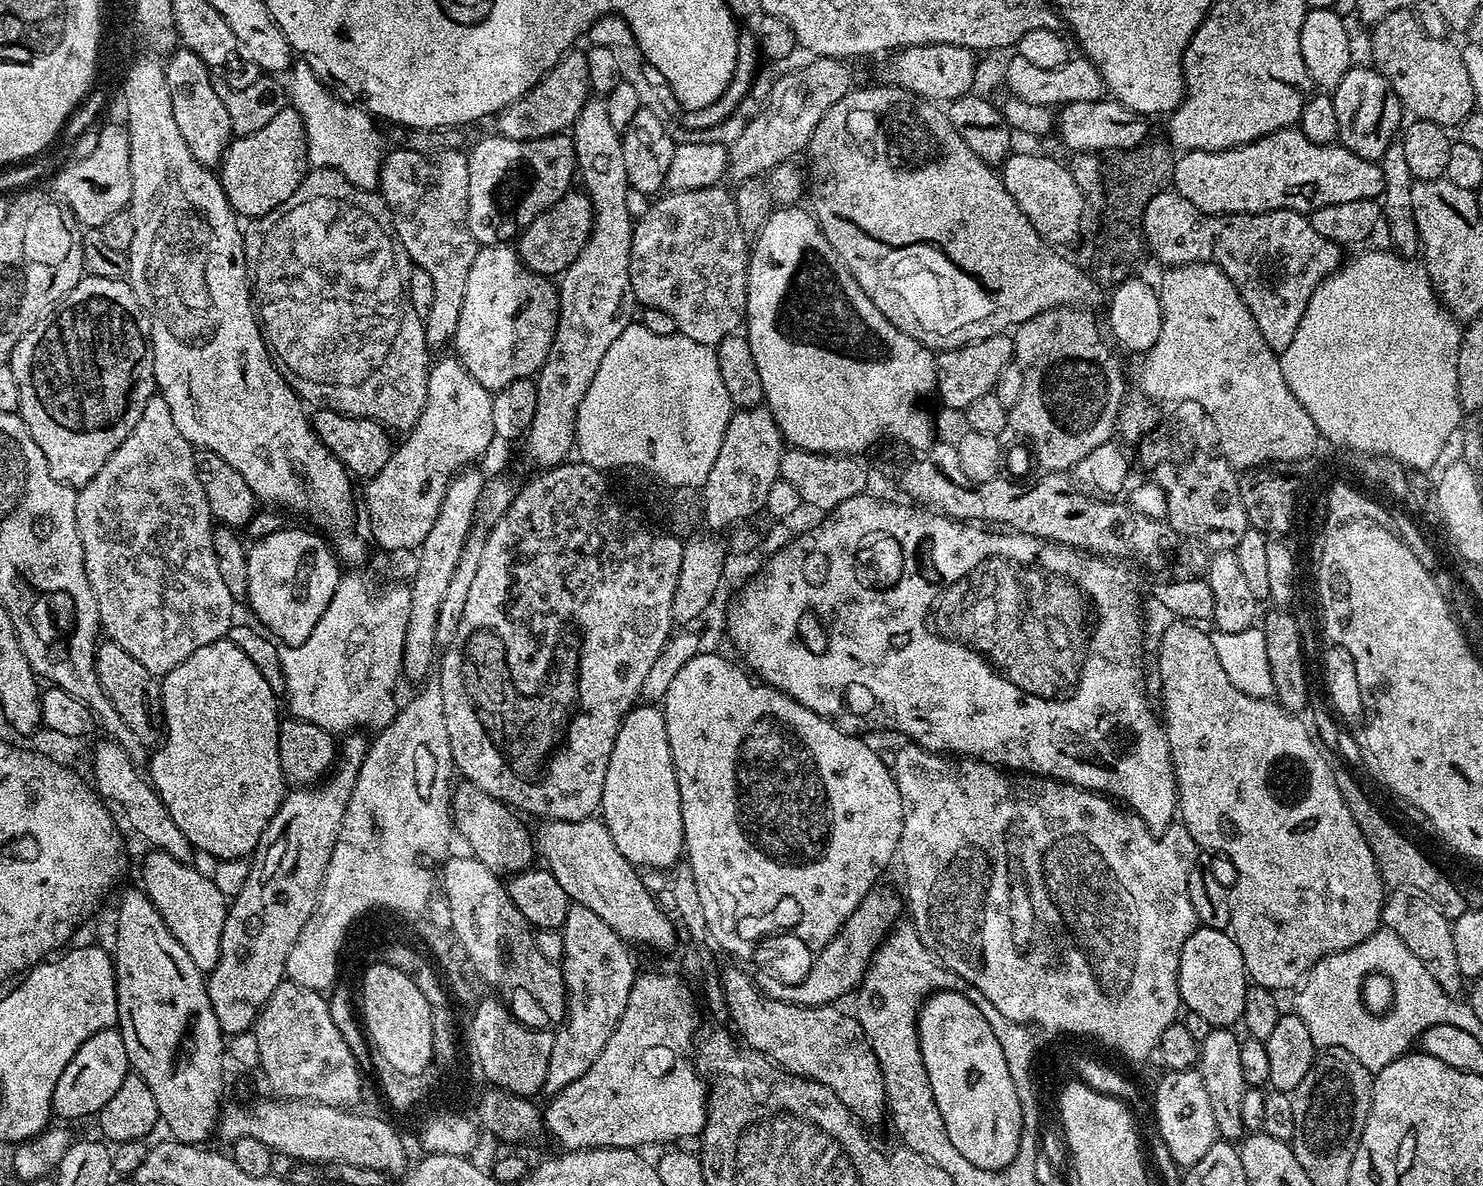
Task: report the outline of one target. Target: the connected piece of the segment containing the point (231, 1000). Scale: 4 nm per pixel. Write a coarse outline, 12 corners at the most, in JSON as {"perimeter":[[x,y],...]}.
{"perimeter":[[367,756],[285,795],[231,897],[208,997],[249,1031],[286,978]]}

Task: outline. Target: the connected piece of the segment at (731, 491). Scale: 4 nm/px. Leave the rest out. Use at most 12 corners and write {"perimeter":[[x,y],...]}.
{"perimeter":[[767,407],[735,411],[702,485],[705,525],[761,513],[783,436]]}

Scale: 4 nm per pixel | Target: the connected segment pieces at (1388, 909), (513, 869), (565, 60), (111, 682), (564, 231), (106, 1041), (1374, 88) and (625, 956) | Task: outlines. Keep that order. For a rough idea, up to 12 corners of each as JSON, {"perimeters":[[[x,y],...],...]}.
{"perimeters":[[[1404,890],[1387,895],[1383,925],[1449,994],[1464,983],[1451,921]],[[462,780],[453,825],[492,873],[533,867],[533,833],[507,804]],[[567,52],[496,113],[518,142],[567,133],[591,86],[587,55]],[[109,640],[97,645],[104,693],[144,745],[164,735],[161,681]],[[568,191],[518,237],[520,260],[559,277],[592,234],[592,199]],[[115,1027],[70,1058],[52,1110],[95,1117],[130,1071]],[[1375,67],[1331,89],[1339,143],[1379,162],[1402,105]],[[594,910],[562,929],[564,1029],[543,1091],[598,1062],[630,1002],[633,949]]]}

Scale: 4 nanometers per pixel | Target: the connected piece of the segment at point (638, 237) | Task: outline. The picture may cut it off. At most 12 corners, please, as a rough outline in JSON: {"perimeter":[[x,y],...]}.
{"perimeter":[[724,186],[635,221],[630,286],[679,335],[745,323],[750,239]]}

